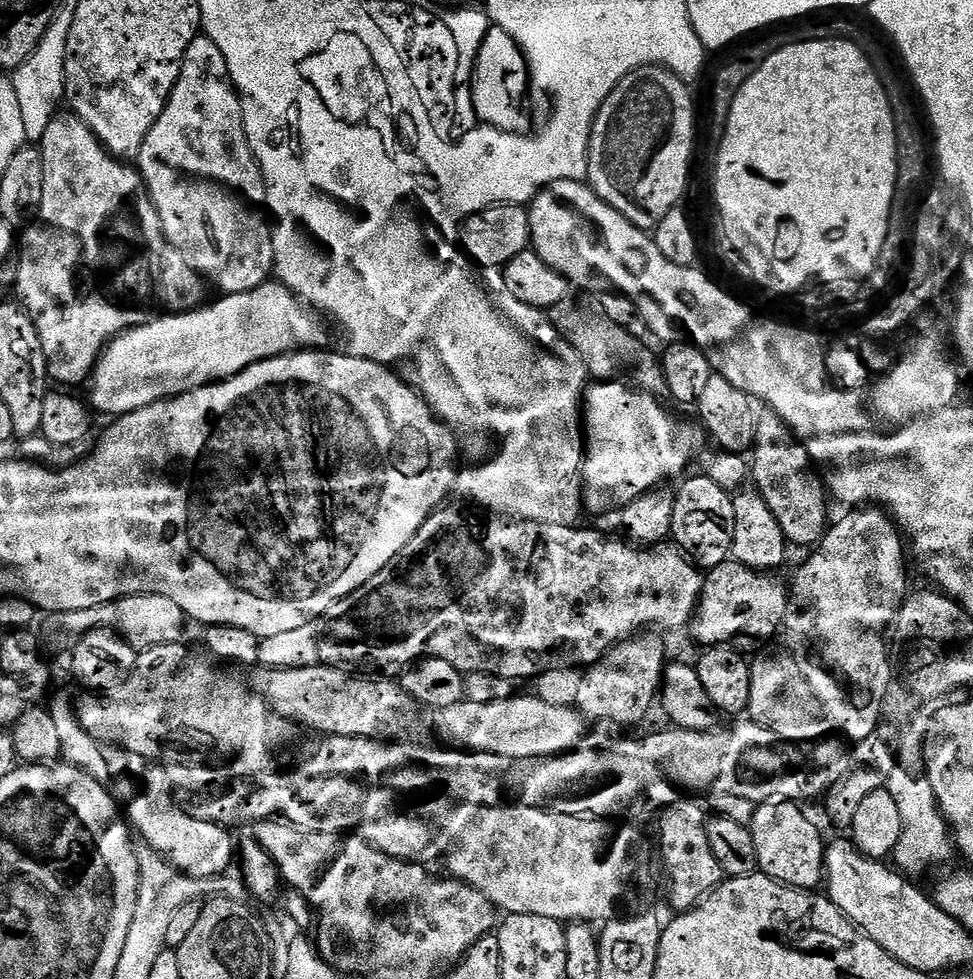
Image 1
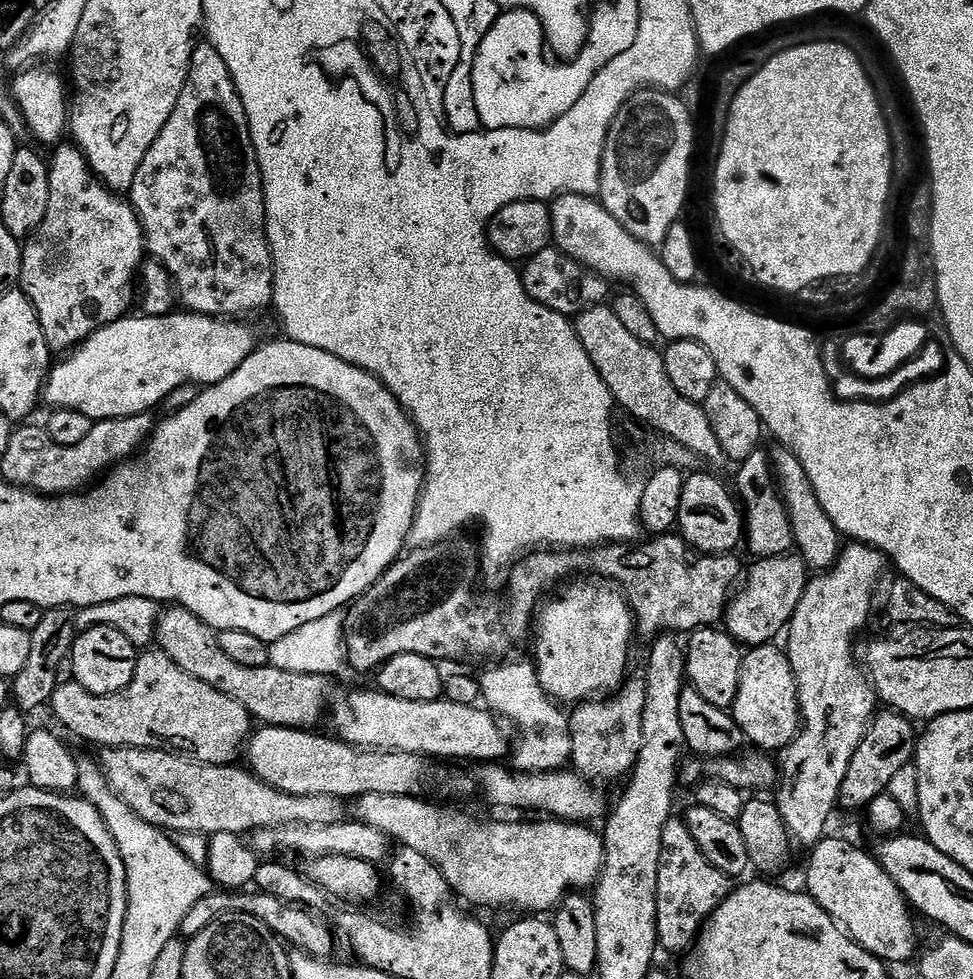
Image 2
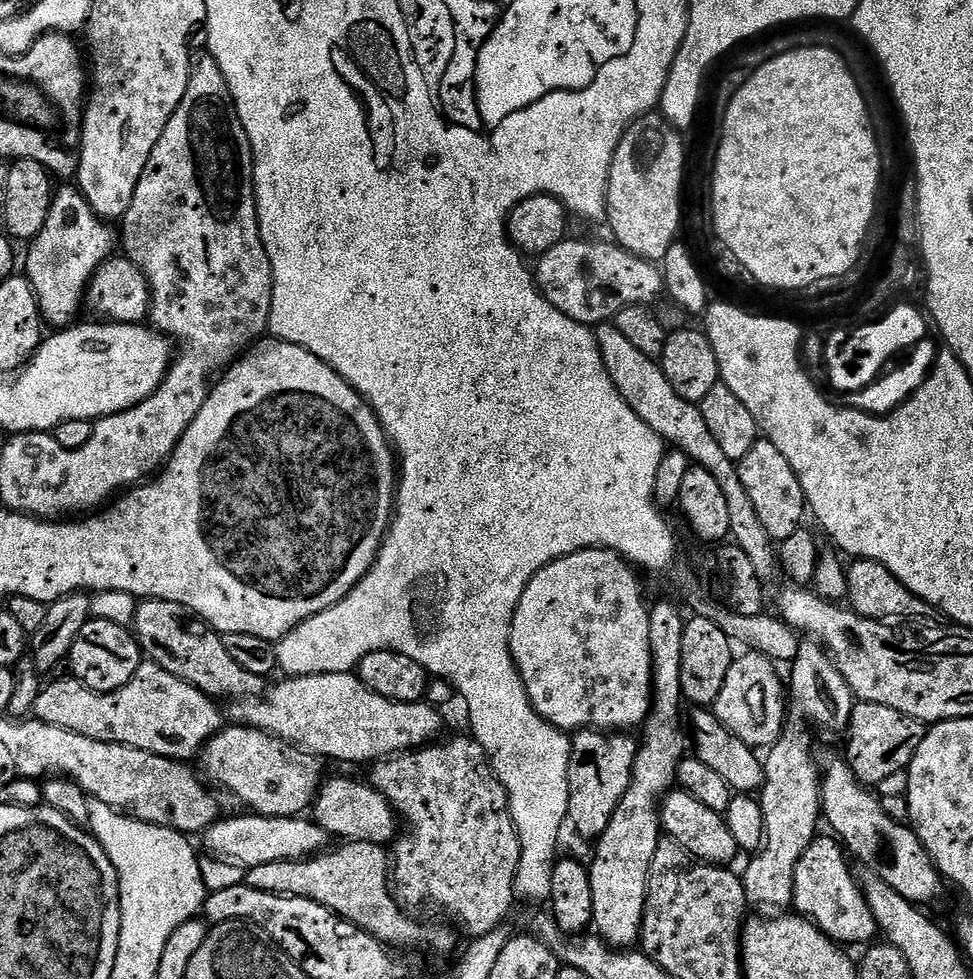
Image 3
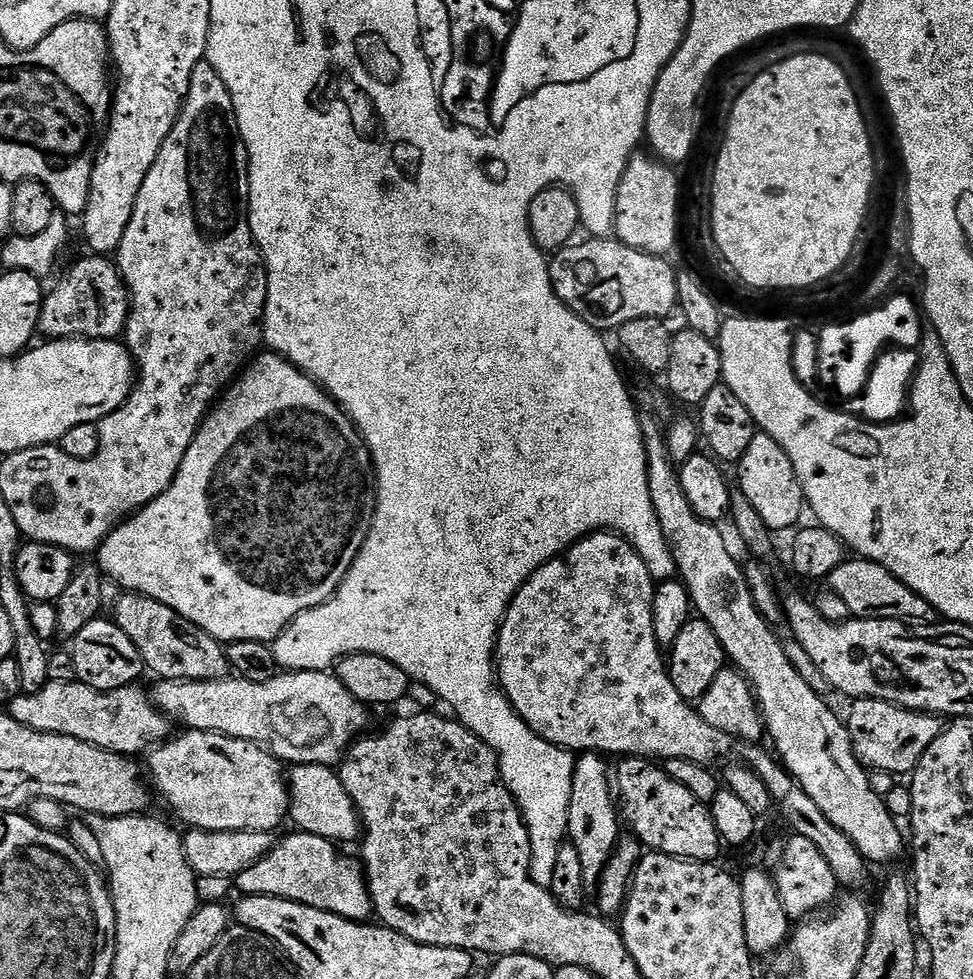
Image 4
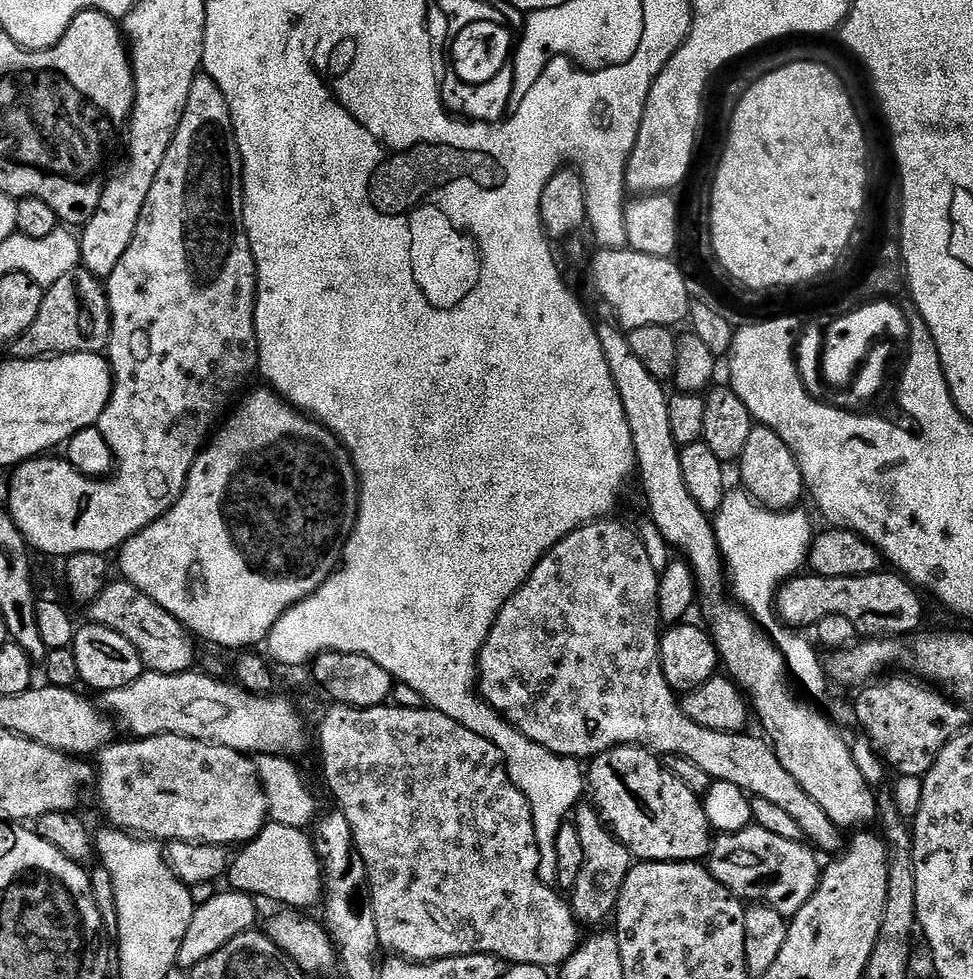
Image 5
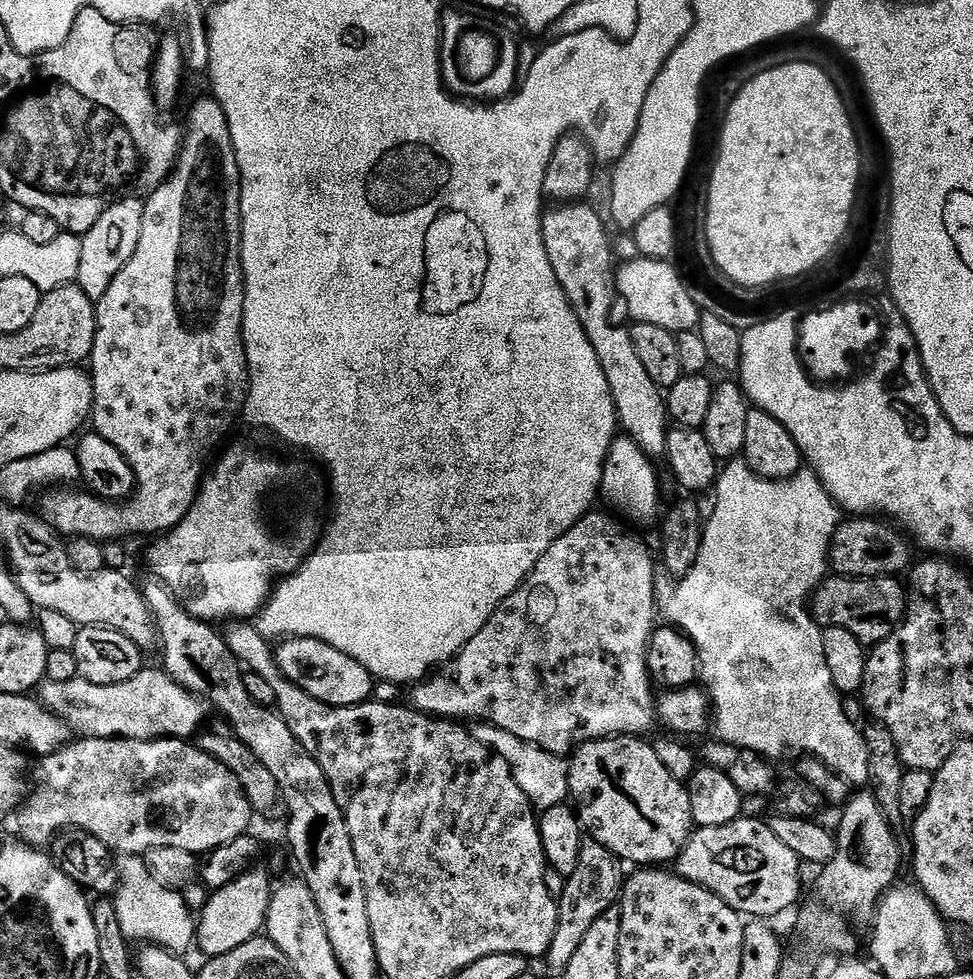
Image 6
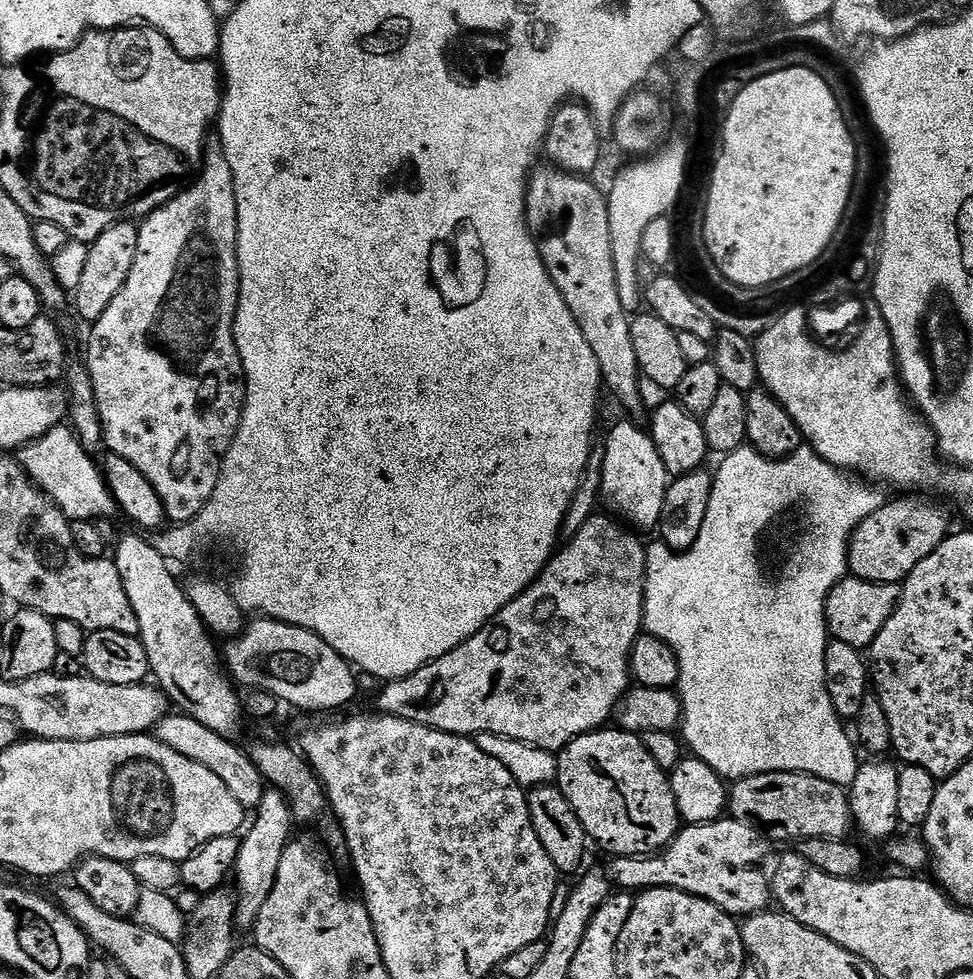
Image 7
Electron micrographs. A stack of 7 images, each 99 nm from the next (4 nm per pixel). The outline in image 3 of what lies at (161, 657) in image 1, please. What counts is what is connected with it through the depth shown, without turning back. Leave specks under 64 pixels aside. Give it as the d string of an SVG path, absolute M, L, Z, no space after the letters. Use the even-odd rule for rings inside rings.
M141 662L134 678L113 692L95 692L81 680L67 678L45 683L38 694L35 719L98 742L125 744L138 750L191 761L222 727L217 701L162 666Z

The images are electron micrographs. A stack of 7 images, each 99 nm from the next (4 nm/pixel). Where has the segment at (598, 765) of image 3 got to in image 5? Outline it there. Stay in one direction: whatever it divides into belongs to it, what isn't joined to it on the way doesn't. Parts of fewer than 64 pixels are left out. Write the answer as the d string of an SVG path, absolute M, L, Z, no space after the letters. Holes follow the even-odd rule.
M584 802L575 809L574 823L578 830L578 839L582 842L582 870L578 870L578 882L570 890L572 913L581 925L600 926L604 919L616 911L618 894L622 894L622 882L632 869L634 857L626 846L608 829L600 813L591 803Z

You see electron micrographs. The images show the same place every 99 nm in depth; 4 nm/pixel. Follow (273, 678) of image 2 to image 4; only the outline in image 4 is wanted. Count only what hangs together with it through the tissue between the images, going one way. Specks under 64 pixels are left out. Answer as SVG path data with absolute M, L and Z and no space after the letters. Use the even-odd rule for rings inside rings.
M125 591L114 601L114 623L138 646L145 669L160 680L222 680L229 675L228 654L225 645L215 640L206 630L182 618L170 606L162 606L149 596Z

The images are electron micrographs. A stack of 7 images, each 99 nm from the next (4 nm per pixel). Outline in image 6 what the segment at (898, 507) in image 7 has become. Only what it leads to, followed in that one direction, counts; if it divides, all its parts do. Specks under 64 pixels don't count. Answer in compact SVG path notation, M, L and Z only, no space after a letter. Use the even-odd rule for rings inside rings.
M844 518L834 530L828 563L835 575L849 576L851 580L896 578L899 572L909 571L912 552L909 537L899 527L889 526L880 518Z

